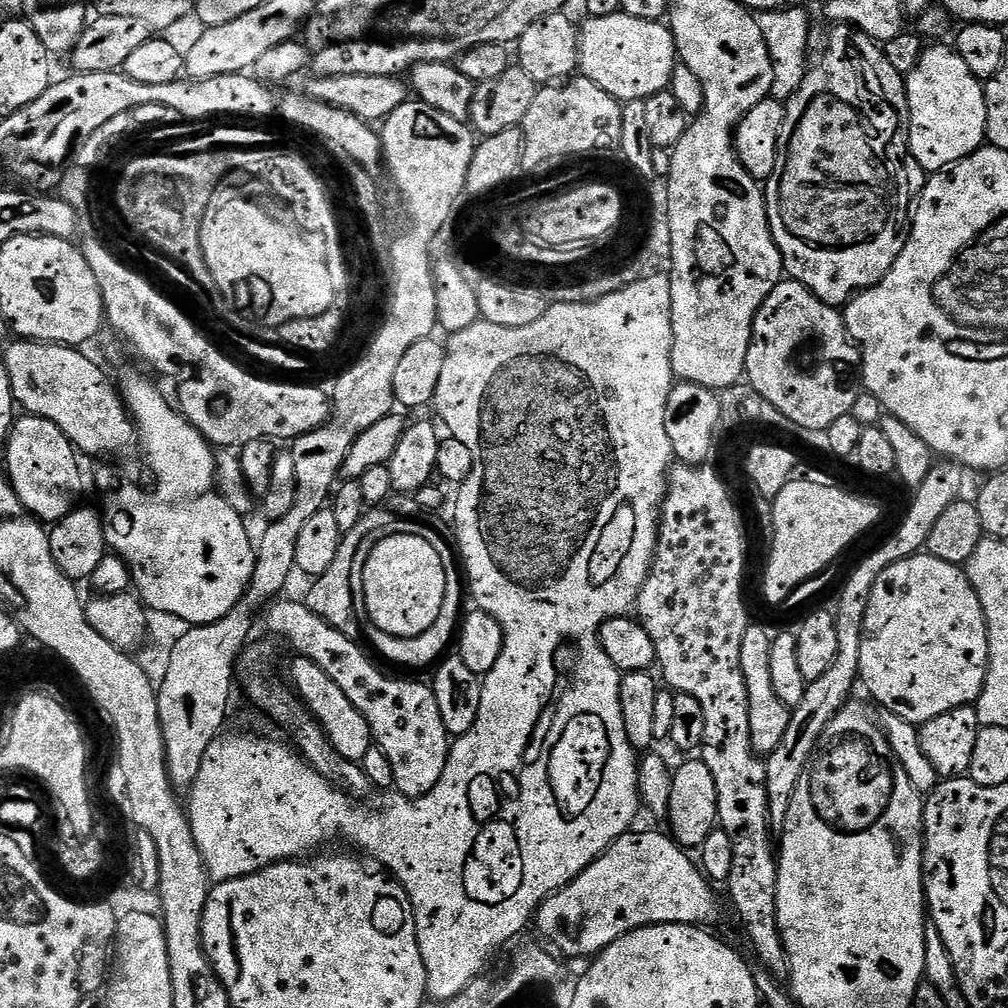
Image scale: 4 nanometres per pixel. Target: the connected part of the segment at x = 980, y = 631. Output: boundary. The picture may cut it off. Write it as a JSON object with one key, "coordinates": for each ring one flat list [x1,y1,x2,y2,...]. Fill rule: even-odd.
{"coordinates":[[917,554,894,562,894,566,886,566,878,574,864,619,860,680,884,712,893,712,917,726,925,724,938,718,938,714,975,705,987,673,988,627,982,602,978,602,978,594,961,565]]}

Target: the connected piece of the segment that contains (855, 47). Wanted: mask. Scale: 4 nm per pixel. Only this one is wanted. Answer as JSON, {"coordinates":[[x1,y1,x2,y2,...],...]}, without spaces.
{"coordinates":[[837,23,835,27,829,31,828,34,828,48,819,57,820,60,809,67,808,72,805,74,805,80,801,86,798,87,797,92,790,97,784,104,784,121,782,122,782,130,778,138,778,154,774,162,774,170,772,177,767,180,766,187,764,188,764,200,768,203,768,225,772,231,774,242,778,246,778,250,784,256,784,271,793,280,797,280,802,286,809,288,813,294,822,302,826,302,834,309,843,309,844,305,852,299,858,292,865,292,870,286,874,286,878,282,882,282,882,278,886,278,886,274,890,270,890,266,894,266,894,262,898,262,898,254,902,254,902,250,908,241,908,234,910,231,910,213,914,208,914,192,912,196,912,175,918,172,918,165,912,158,912,151,908,149,908,90,906,87,905,77,898,71,894,70,894,66,890,66,890,62,886,58,883,47,877,41,868,37,865,32,861,32,859,28,854,28,850,24]]}

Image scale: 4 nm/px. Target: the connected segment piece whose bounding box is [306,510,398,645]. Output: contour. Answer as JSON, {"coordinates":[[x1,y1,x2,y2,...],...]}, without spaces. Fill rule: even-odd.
{"coordinates":[[368,510,364,517,354,526,354,530,343,533,340,537,338,555,330,562,330,570,326,574,315,577,311,581,312,589,308,592,306,603,308,609,318,618,322,618,334,630,346,634,350,642,363,645,370,624,368,614,364,611,364,588,359,584,360,565,369,546,377,539,378,534,392,534,397,531,396,516,388,510]]}

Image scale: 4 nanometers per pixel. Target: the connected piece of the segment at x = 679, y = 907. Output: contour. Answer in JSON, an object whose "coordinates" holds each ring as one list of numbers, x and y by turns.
{"coordinates":[[657,830,648,834,636,834,627,831,618,837,596,861,586,870,568,883,565,888,553,892,540,905,534,924,540,927,540,932,560,952,565,952,568,958,595,958,618,938,630,934,639,928,651,924,695,924,697,926,712,926,720,916,720,900,716,897,713,885,692,860,687,851,681,848,671,835,662,834]]}

